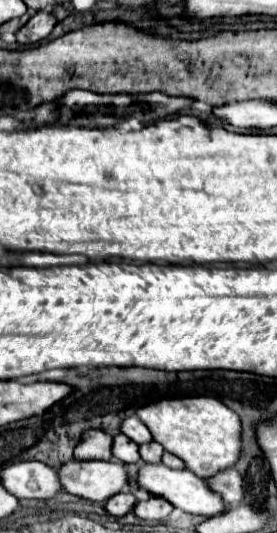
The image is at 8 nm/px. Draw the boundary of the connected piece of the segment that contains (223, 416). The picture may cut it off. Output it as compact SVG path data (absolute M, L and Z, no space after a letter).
M212 396L158 400L140 408L138 416L148 426L154 440L162 444L166 452L184 460L186 468L198 474L200 478L212 478L214 474L232 468L240 458L240 416Z

